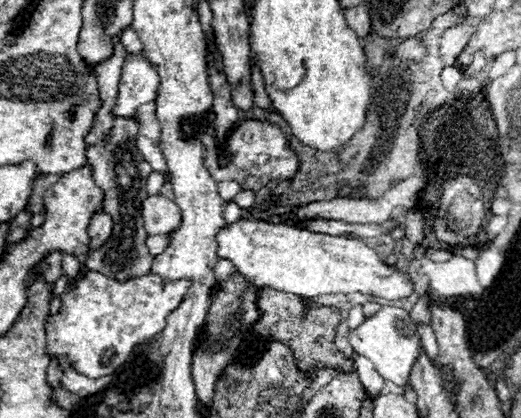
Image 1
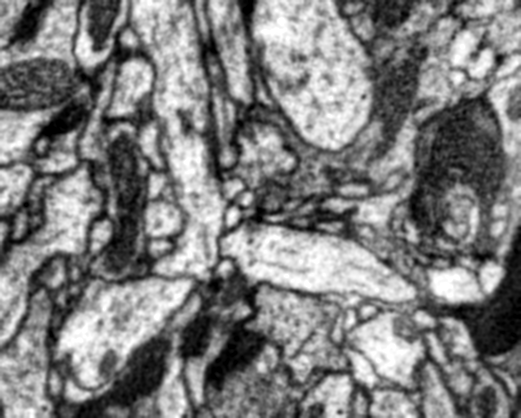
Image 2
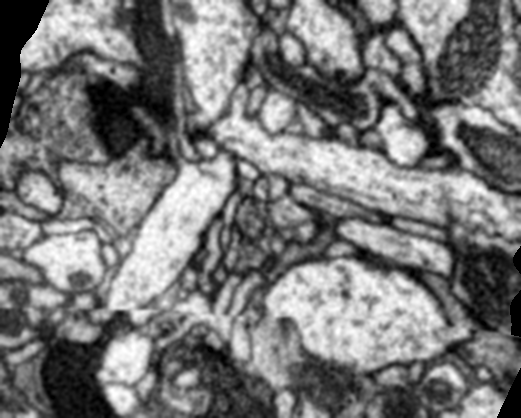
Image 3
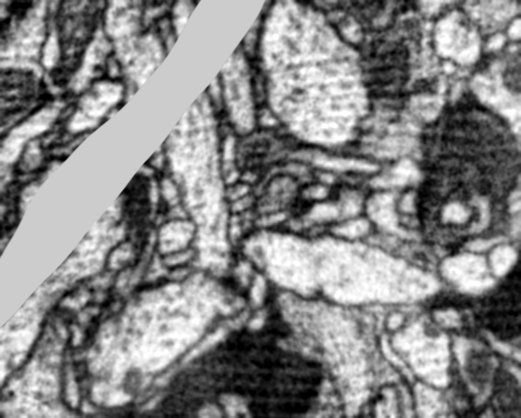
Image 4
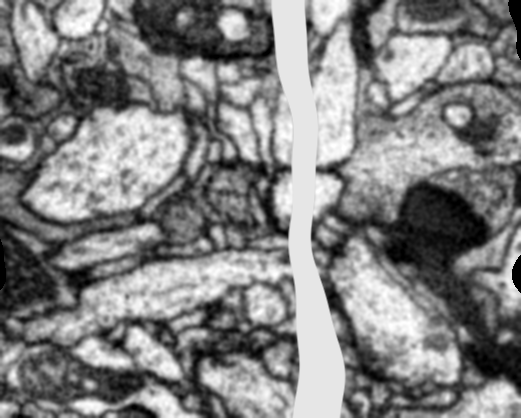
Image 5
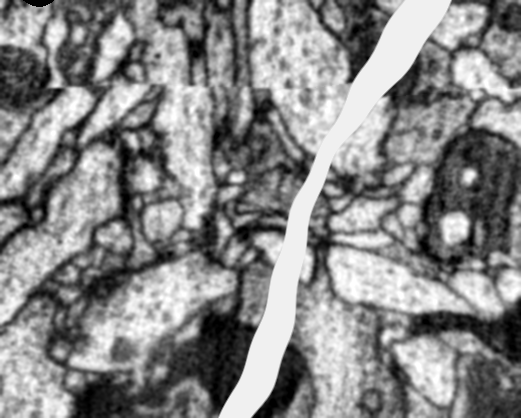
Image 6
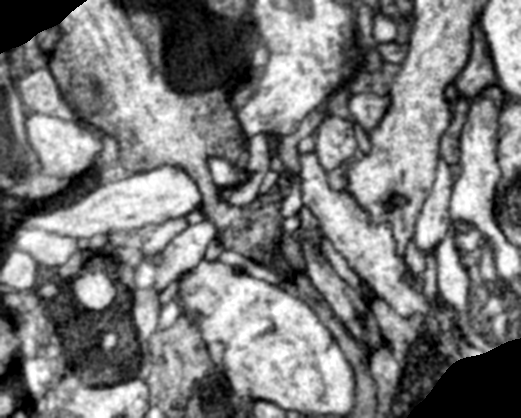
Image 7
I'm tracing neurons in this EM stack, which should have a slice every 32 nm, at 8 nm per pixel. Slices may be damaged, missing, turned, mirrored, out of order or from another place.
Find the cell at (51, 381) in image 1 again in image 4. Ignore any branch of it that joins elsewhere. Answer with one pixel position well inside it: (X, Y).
(72, 395)

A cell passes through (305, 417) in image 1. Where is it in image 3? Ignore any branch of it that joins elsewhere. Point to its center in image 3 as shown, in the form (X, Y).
(36, 190)

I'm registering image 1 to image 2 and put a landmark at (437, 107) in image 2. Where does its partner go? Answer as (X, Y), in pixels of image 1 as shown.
(434, 108)

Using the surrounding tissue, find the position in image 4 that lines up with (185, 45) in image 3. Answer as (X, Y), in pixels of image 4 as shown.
(162, 362)

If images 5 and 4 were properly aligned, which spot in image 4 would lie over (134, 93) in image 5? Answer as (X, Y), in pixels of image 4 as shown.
(383, 102)

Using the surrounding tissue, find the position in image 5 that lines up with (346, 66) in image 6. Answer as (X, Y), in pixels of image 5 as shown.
(104, 111)

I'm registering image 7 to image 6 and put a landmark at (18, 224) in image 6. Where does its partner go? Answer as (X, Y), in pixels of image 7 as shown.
(464, 73)

